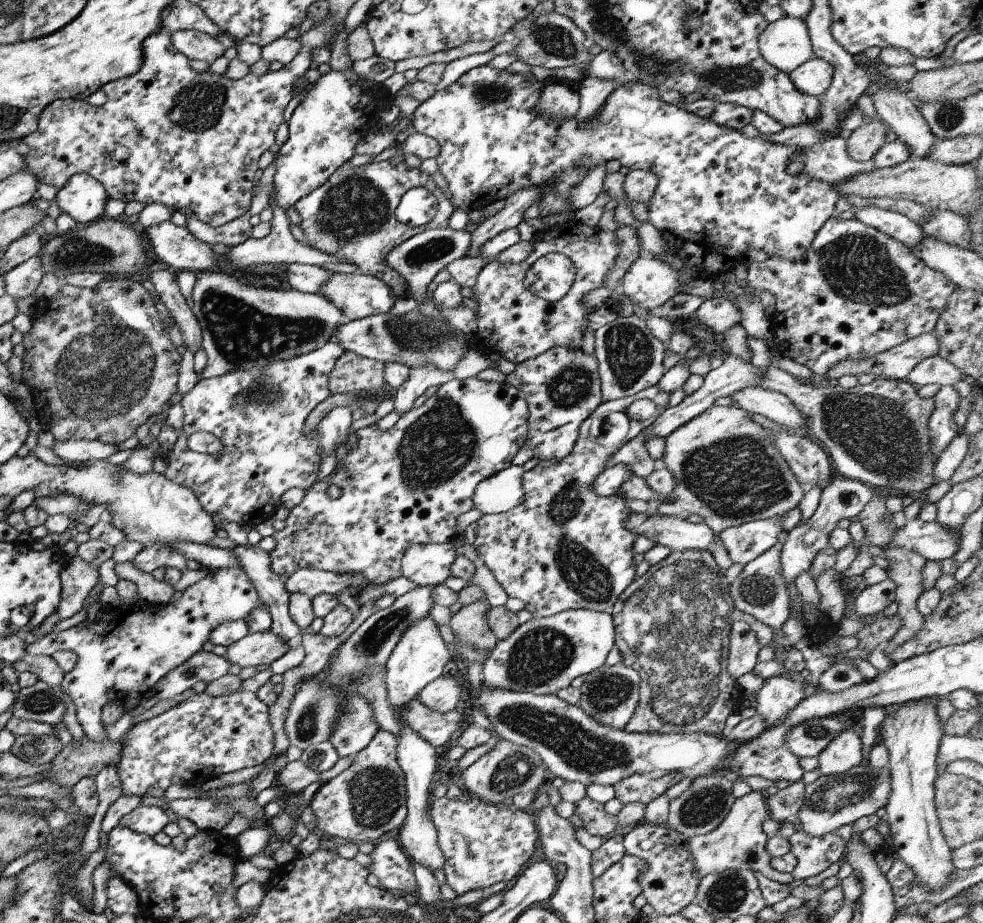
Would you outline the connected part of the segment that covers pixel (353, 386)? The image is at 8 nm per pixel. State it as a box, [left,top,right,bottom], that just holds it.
[328,351,386,398]

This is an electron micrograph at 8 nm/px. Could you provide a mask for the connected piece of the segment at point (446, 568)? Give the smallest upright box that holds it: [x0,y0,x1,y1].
[400,540,458,587]

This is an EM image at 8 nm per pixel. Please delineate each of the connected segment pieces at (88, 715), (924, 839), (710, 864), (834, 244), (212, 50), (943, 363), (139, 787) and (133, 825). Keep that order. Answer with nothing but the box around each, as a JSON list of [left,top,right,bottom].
[[26,567,259,741],[877,699,955,890],[688,790,796,886],[744,217,957,374],[169,30,226,65],[905,354,962,388],[115,690,273,797],[118,805,172,837]]

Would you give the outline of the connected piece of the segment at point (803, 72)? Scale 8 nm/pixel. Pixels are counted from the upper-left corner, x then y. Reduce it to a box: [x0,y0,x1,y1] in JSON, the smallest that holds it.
[787,57,832,98]

